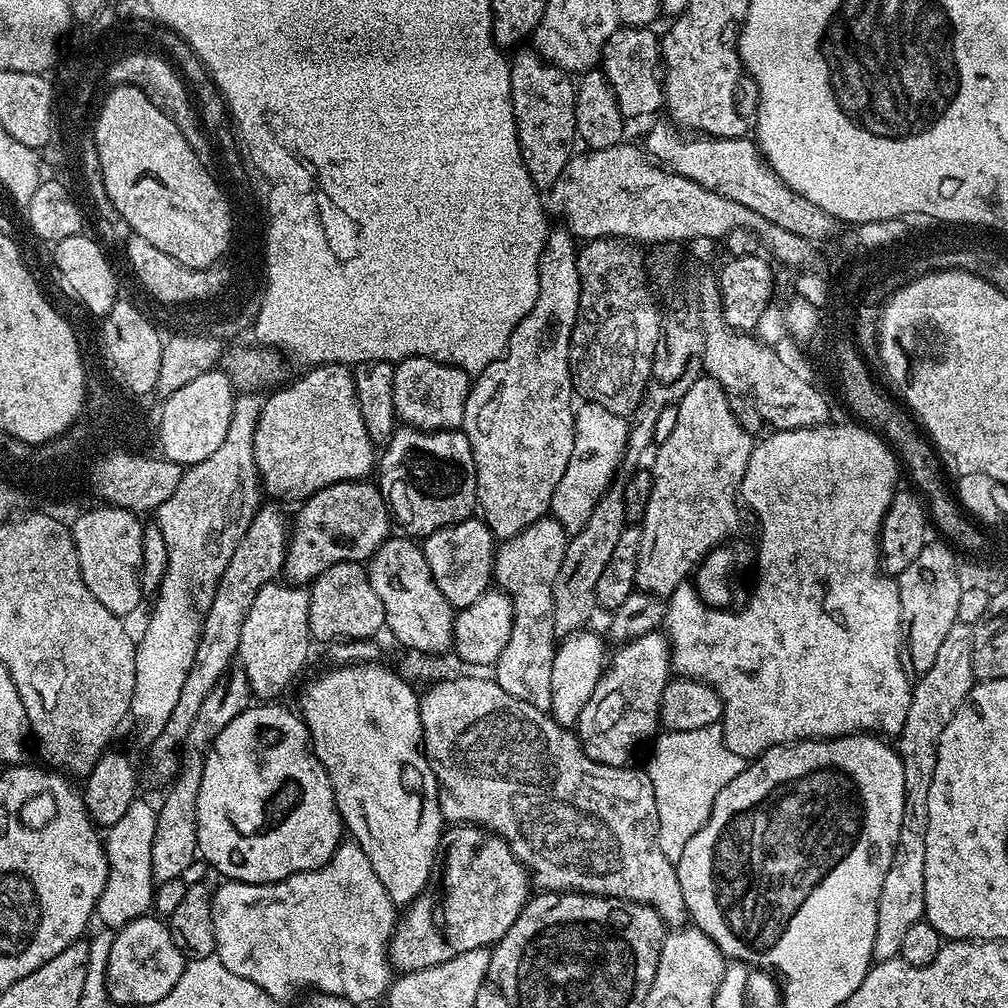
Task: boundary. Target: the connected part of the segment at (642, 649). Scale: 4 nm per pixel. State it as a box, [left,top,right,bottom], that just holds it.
[578,630,673,768]

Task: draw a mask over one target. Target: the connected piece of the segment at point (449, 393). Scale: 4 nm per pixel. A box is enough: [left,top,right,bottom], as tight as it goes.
[393,356,470,432]

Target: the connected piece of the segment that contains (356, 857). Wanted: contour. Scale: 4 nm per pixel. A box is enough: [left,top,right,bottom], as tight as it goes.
[212,842,398,1006]

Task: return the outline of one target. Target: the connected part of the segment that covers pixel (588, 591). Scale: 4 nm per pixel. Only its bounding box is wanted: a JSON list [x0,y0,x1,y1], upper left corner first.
[552,482,625,638]

